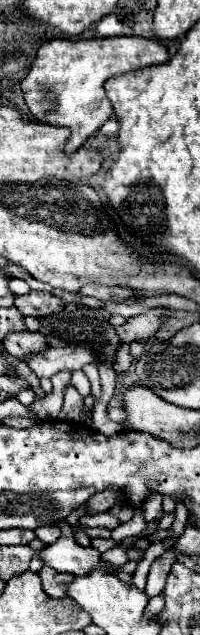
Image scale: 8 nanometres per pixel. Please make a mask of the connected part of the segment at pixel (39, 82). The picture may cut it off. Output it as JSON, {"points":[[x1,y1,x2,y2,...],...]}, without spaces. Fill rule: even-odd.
{"points":[[114,36,114,38,90,38,90,40,66,40,56,38,44,42,38,48,36,60,28,76,22,82,24,100,40,122,58,124,72,130,66,144,68,152,78,150,88,136,92,136,106,120,114,116,112,104,106,98,104,82,116,74,134,72,152,64,168,60,168,50,150,38,140,36]]}

